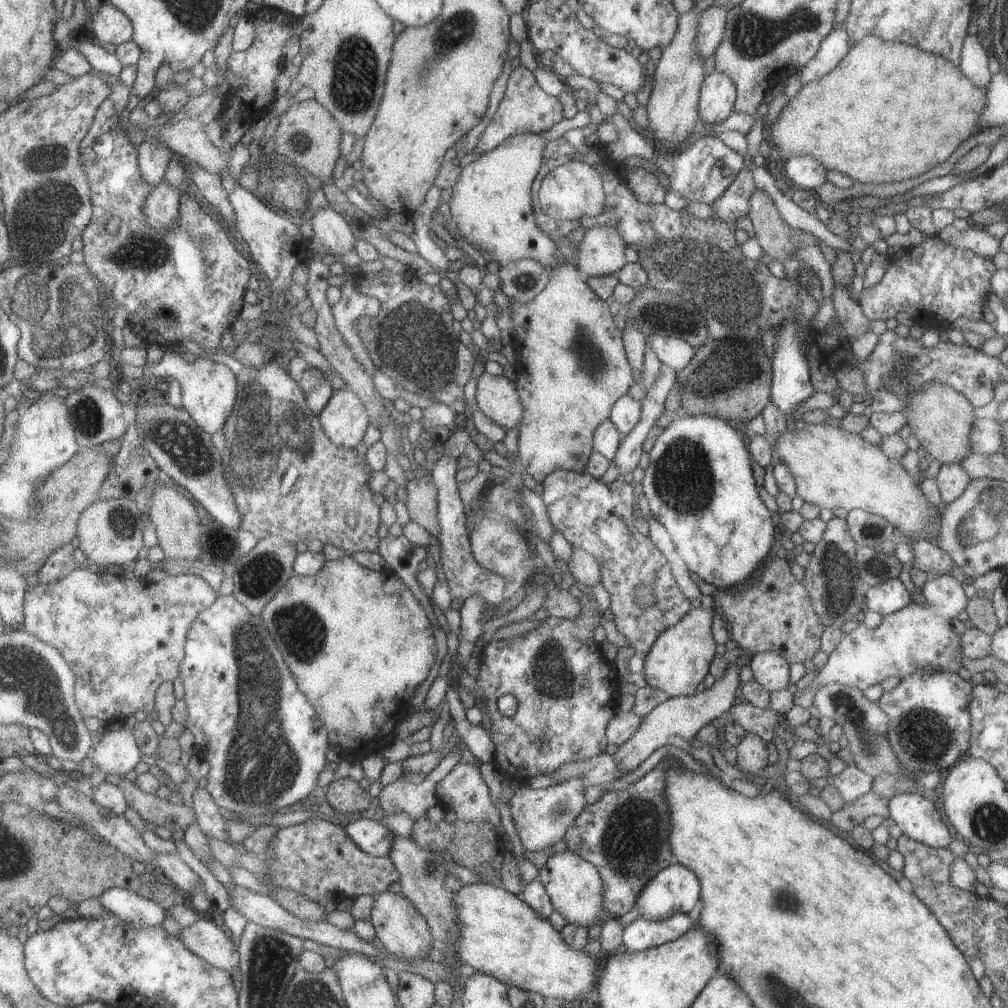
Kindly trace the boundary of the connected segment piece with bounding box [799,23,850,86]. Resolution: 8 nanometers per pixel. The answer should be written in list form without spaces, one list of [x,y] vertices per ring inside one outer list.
[[[844,23],[833,27],[827,36],[820,40],[817,52],[800,68],[799,81],[801,86],[809,81],[825,76],[847,54],[848,34]]]

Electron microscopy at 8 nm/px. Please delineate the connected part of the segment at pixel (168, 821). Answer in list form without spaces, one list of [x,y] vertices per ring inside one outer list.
[[[124,777],[119,786],[125,792],[130,808],[134,808],[149,824],[163,826],[169,831],[186,828],[196,818],[193,808],[176,805],[167,799],[160,799],[153,793],[147,793],[137,783],[127,781]]]

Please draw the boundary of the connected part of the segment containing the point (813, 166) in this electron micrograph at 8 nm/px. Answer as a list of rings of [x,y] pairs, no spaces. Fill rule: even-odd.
[[[789,157],[780,164],[783,177],[794,189],[804,189],[814,193],[827,181],[826,168],[813,157]]]

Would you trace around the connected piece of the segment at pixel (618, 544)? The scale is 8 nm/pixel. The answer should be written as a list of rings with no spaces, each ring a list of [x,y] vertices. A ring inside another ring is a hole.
[[[559,469],[554,473],[551,473],[544,480],[544,491],[542,500],[545,502],[545,506],[547,508],[547,514],[553,524],[553,528],[563,534],[564,538],[571,544],[573,549],[583,549],[588,553],[591,553],[591,556],[595,558],[597,564],[600,568],[600,583],[603,588],[607,591],[609,595],[610,605],[608,606],[611,614],[614,614],[614,625],[616,626],[617,632],[622,634],[627,640],[629,646],[634,648],[634,650],[639,650],[639,652],[643,652],[645,654],[653,644],[653,641],[656,639],[656,636],[659,636],[659,633],[662,633],[666,628],[673,626],[684,614],[687,614],[689,611],[689,600],[685,598],[685,596],[679,591],[675,580],[673,579],[673,575],[671,575],[671,570],[669,569],[669,563],[663,554],[655,547],[655,544],[651,541],[649,536],[641,536],[637,530],[635,530],[635,526],[633,526],[633,520],[631,520],[631,510],[633,510],[633,490],[631,487],[634,484],[625,483],[621,476],[618,476],[612,482],[606,483],[599,482],[599,479],[592,477],[590,474],[587,474],[585,471],[570,471],[567,469]],[[636,587],[649,587],[652,595],[654,596],[654,601],[646,606],[645,608],[638,607],[636,602],[634,601],[634,589]]]

